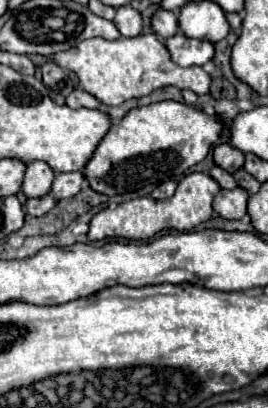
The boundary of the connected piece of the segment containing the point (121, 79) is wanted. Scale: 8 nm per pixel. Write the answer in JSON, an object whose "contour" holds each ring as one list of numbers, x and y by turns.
{"contour":[[140,34,112,42,104,38,90,38,70,48,68,52,54,54,52,58,60,68,76,72,80,86,108,106,120,106,126,100,148,96,164,86,176,86,180,90,188,88,196,94,206,94,210,88,210,76,200,66,178,66,170,58,166,44,156,34]]}

